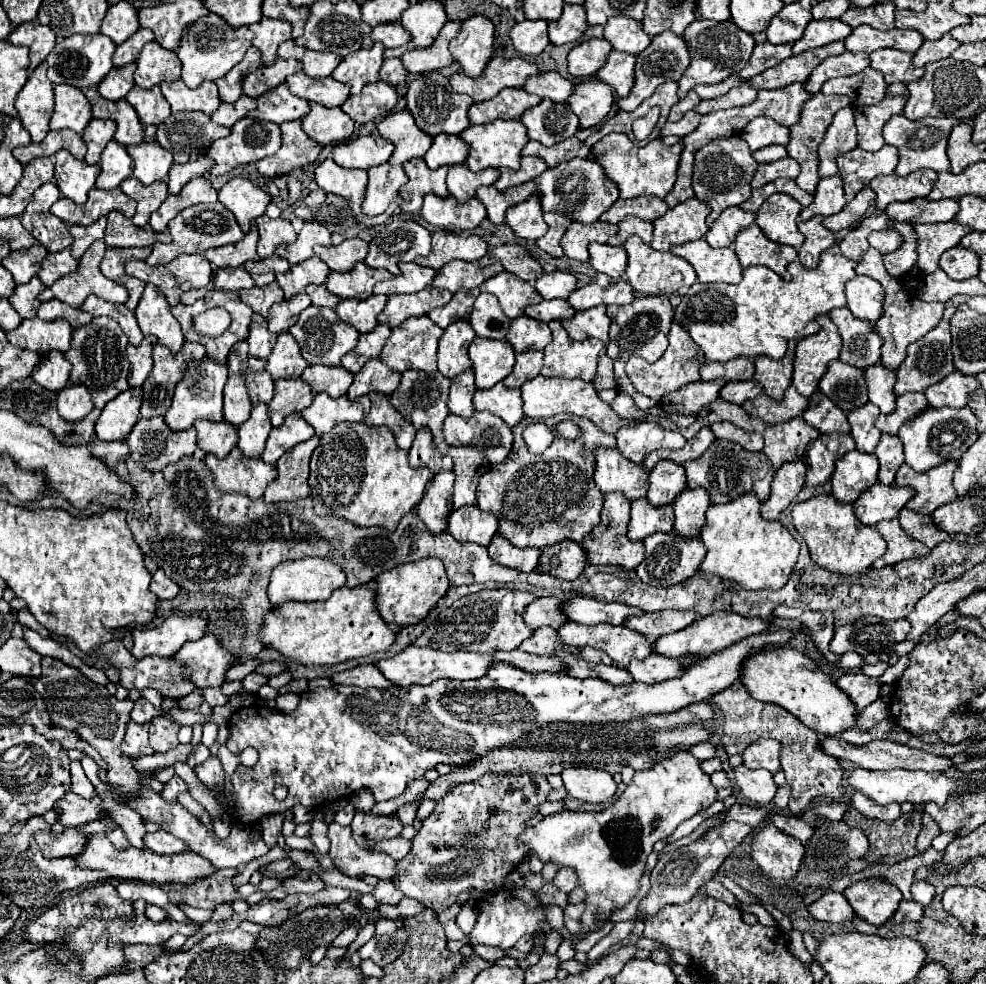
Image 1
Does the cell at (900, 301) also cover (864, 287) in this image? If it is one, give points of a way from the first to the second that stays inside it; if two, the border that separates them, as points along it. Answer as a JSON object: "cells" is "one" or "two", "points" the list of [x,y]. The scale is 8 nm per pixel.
{"cells":"two","points":[[857,275],[869,276],[870,278],[877,280],[884,287],[884,313],[882,314],[882,317],[874,325]]}

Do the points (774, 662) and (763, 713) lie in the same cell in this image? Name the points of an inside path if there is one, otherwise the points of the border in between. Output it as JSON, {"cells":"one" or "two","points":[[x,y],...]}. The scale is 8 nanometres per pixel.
{"cells":"two","points":[[740,679],[743,687],[746,687],[752,698],[782,706],[783,709],[787,710],[787,713],[798,718],[802,724]]}

